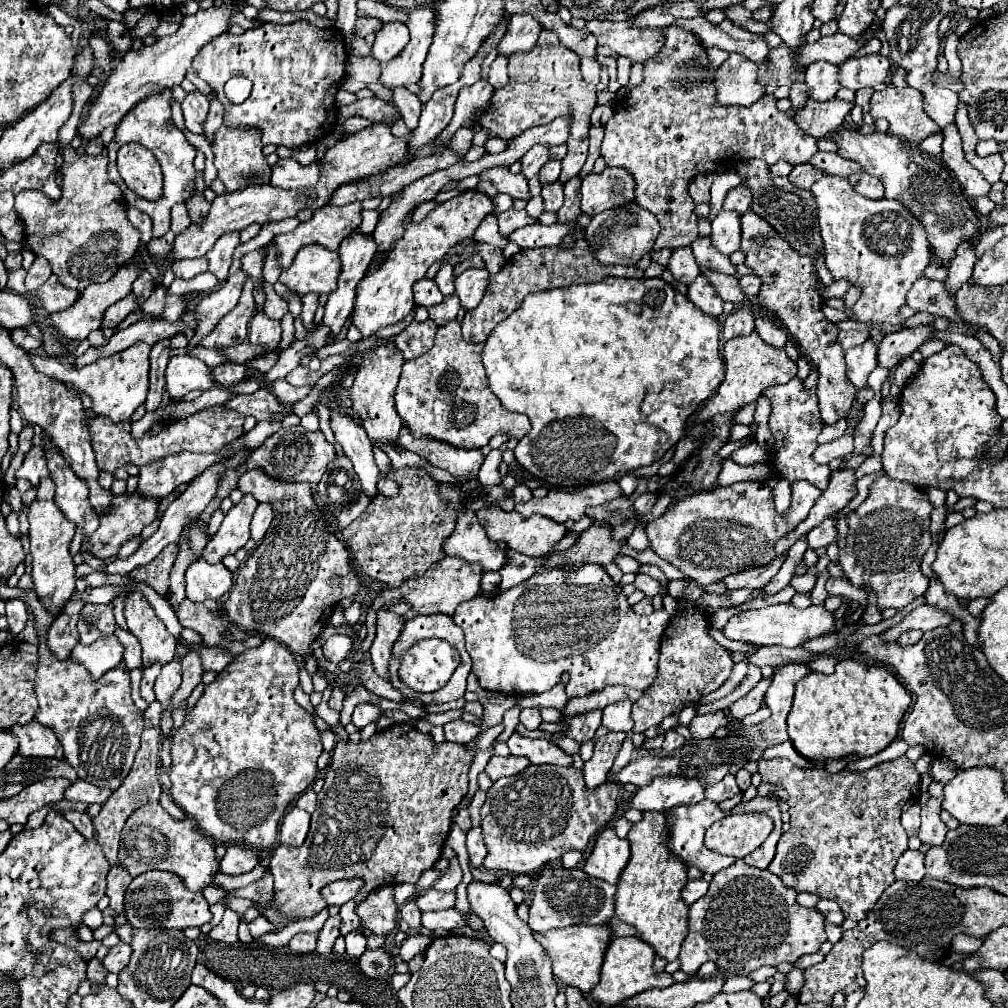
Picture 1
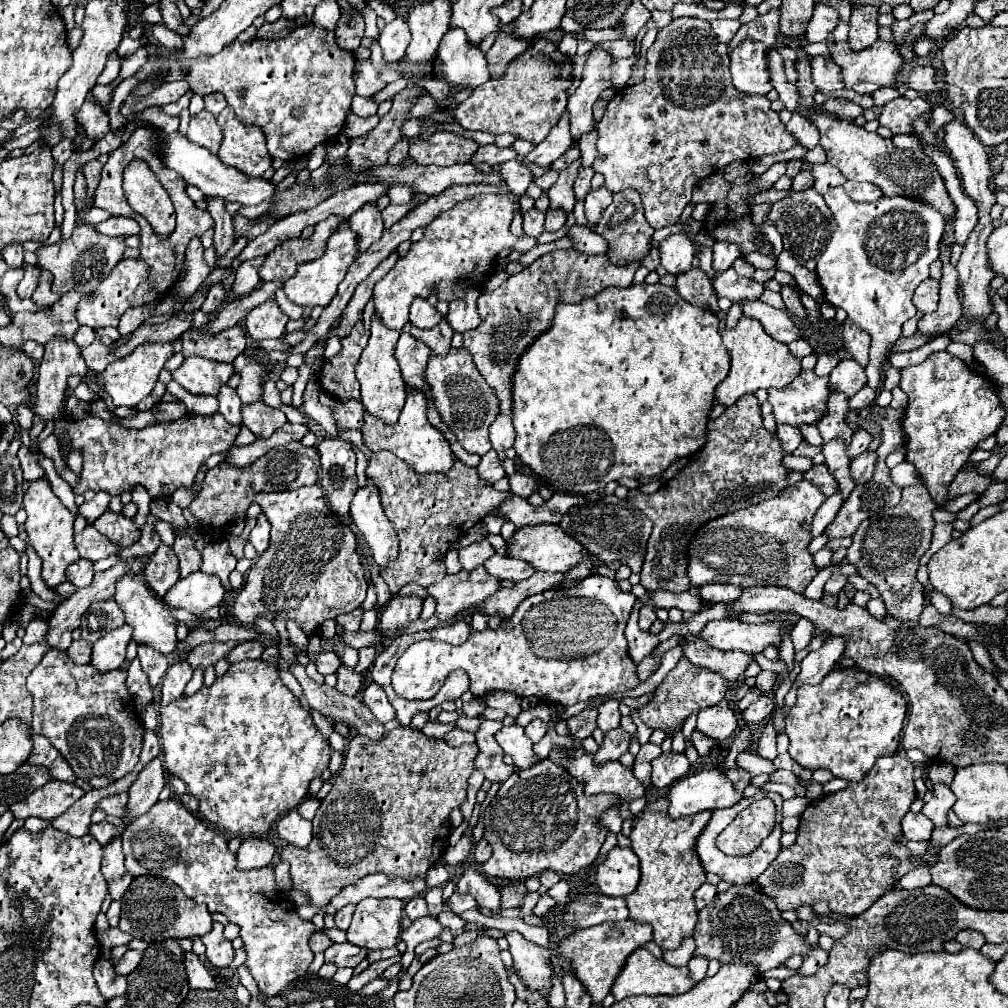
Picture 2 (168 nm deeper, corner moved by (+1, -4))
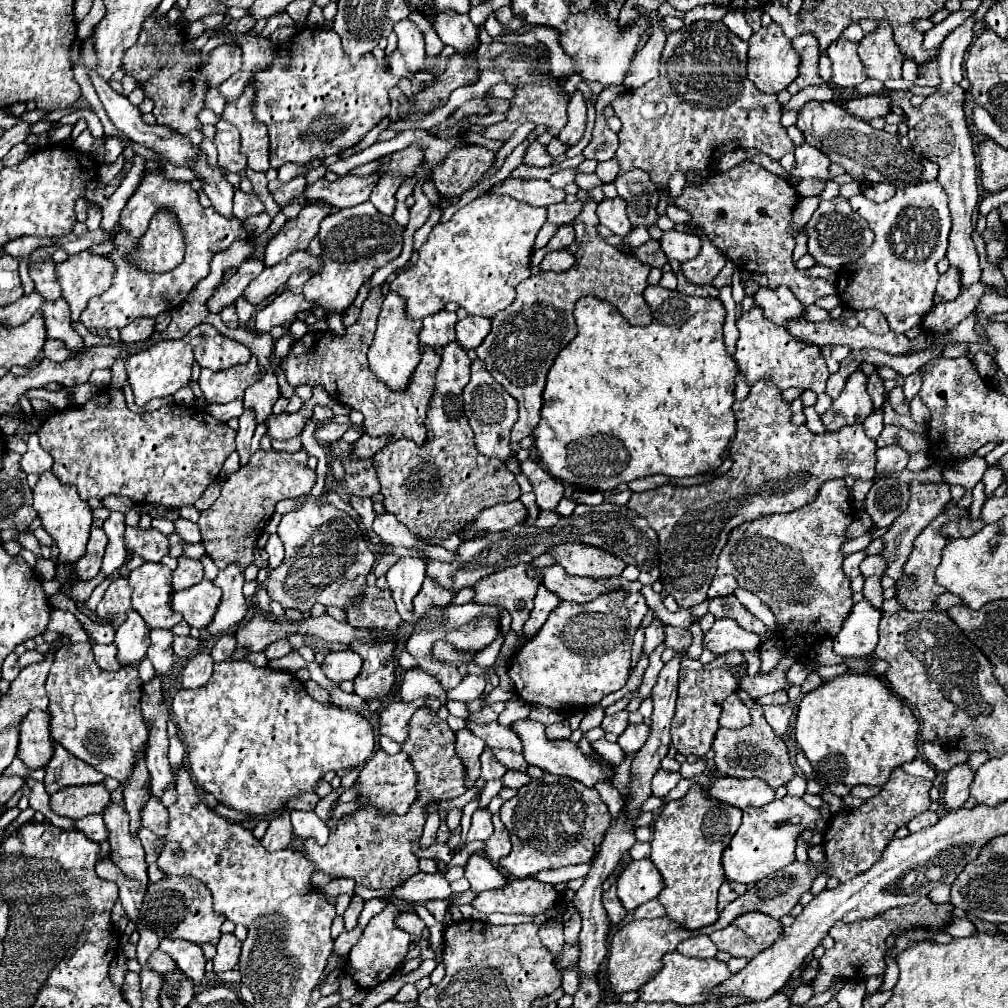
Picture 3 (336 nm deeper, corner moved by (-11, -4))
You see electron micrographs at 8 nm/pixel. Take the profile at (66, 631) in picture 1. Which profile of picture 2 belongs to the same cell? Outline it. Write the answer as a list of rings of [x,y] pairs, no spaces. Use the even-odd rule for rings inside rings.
[[[76,639],[72,641],[72,645],[68,647],[68,657],[74,661],[74,663],[88,663],[90,661],[90,653],[92,653],[92,645],[86,643],[84,639]]]

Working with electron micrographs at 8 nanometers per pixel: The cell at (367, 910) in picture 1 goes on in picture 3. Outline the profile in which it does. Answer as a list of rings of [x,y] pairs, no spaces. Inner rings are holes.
[[[388,903],[382,913],[374,915],[370,919],[370,923],[366,925],[364,935],[360,937],[360,941],[352,947],[352,951],[348,955],[349,963],[345,967],[345,972],[352,977],[361,989],[372,989],[390,979],[402,965],[402,961],[404,961],[404,957],[408,953],[412,937],[394,925],[394,919],[396,919],[394,915],[396,913],[398,913],[396,905]]]

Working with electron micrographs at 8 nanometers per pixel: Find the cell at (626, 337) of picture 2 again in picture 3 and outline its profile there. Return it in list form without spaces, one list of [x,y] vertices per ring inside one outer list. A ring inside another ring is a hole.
[[[648,285],[644,291],[644,299],[650,305],[650,311],[654,315],[654,321],[648,327],[634,327],[622,319],[622,315],[612,307],[608,301],[596,299],[594,295],[578,299],[574,307],[574,319],[578,325],[578,335],[572,339],[568,347],[560,351],[556,357],[556,363],[552,365],[544,389],[544,407],[542,407],[542,421],[538,427],[532,431],[536,437],[536,447],[540,451],[542,461],[546,463],[548,471],[560,479],[562,483],[568,485],[578,485],[594,491],[612,491],[620,483],[628,483],[638,477],[648,477],[648,475],[666,475],[674,479],[682,477],[694,477],[694,475],[704,475],[722,465],[722,461],[728,457],[728,447],[736,435],[736,421],[732,413],[732,403],[734,399],[734,377],[736,377],[736,361],[726,353],[724,345],[724,317],[726,309],[720,299],[710,299],[710,297],[690,297],[690,295],[678,295],[668,289],[662,289],[660,285]]]

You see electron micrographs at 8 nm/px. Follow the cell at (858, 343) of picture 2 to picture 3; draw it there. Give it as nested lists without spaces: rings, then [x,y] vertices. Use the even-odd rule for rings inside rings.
[[[858,311],[856,317],[858,317],[862,327],[866,327],[868,331],[872,331],[876,335],[882,335],[882,333],[890,331],[888,321],[884,319],[884,315],[880,315],[880,311]]]

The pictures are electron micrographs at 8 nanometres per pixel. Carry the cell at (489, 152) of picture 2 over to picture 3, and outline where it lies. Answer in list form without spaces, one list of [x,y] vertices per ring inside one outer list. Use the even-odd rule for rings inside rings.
[[[534,141],[526,155],[524,155],[524,165],[534,165],[534,167],[550,167],[554,163],[554,157],[548,155],[546,145],[542,145],[540,141]]]

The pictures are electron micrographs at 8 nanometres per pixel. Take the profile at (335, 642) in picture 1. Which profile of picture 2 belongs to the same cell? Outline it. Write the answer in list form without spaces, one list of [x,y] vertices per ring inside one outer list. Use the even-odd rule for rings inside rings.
[[[322,651],[316,655],[316,667],[322,675],[328,675],[328,673],[336,673],[338,667],[342,665],[340,657],[334,653],[334,651]]]

